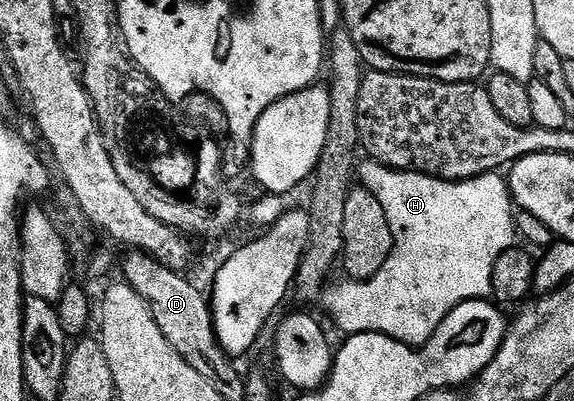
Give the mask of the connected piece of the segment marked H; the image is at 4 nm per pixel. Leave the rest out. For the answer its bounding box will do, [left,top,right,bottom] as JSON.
[320,162,516,346]

